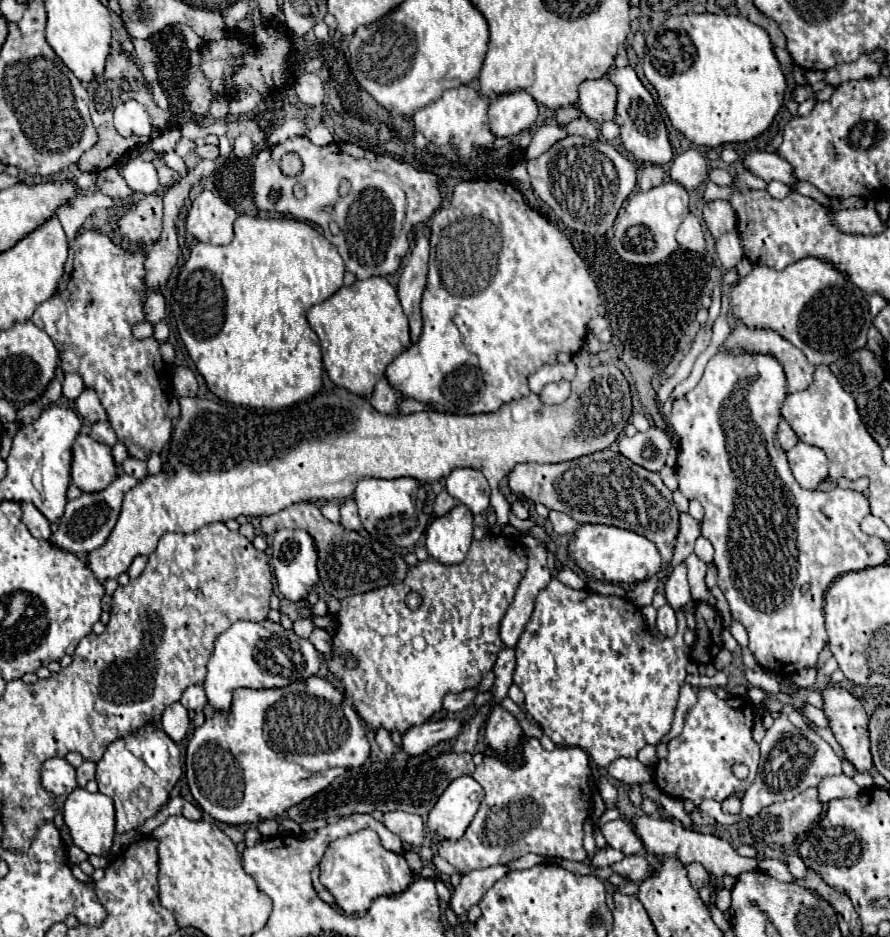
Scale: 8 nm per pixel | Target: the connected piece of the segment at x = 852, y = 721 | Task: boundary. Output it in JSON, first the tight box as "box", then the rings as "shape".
{"box":[821,688,873,772],"shape":[[[825,688],[821,694],[825,700],[823,710],[837,742],[845,750],[845,756],[849,762],[853,762],[857,772],[869,772],[873,768],[873,760],[867,732],[869,716],[865,714],[863,706],[851,692],[843,688]]]}

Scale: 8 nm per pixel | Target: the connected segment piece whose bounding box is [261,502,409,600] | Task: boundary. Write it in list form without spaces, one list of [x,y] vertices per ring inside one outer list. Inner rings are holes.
[[[299,502],[293,504],[277,514],[271,516],[263,516],[261,518],[261,530],[271,536],[277,530],[305,530],[311,534],[311,538],[315,540],[315,548],[317,548],[317,568],[319,568],[319,578],[323,582],[323,588],[329,596],[343,600],[347,596],[353,594],[361,594],[361,592],[369,592],[387,584],[397,584],[405,578],[407,574],[407,564],[399,554],[393,554],[391,550],[383,548],[381,544],[369,540],[367,536],[359,534],[359,532],[351,532],[345,530],[341,524],[333,524],[329,522],[317,504],[313,502]]]

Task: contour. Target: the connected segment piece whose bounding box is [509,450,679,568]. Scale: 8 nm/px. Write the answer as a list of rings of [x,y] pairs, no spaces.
[[[601,450],[589,456],[581,456],[569,462],[561,464],[517,464],[513,472],[509,474],[509,488],[515,494],[525,496],[531,504],[545,504],[549,510],[559,510],[579,524],[593,522],[593,524],[609,524],[617,528],[631,530],[635,534],[641,534],[649,538],[661,552],[663,568],[671,562],[671,552],[675,548],[675,536],[679,532],[679,512],[673,504],[671,490],[663,484],[661,476],[657,472],[647,472],[645,468],[633,464],[617,450]]]

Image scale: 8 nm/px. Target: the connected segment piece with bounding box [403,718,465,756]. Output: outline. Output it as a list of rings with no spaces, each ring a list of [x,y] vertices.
[[[447,718],[437,722],[425,722],[421,726],[415,726],[403,734],[403,752],[417,756],[427,752],[429,748],[437,746],[443,740],[457,738],[463,730],[465,722],[459,718]]]

